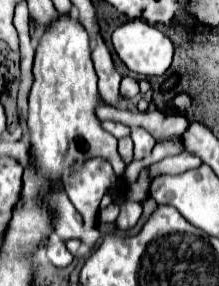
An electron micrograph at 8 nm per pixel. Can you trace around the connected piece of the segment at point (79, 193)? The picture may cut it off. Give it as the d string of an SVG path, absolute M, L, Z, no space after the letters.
M95 158L71 170L71 174L65 180L65 192L83 216L85 224L95 226L97 208L103 198L103 192L115 186L115 196L123 194L123 186L119 182L121 180L119 176L115 176L111 164L103 158Z

